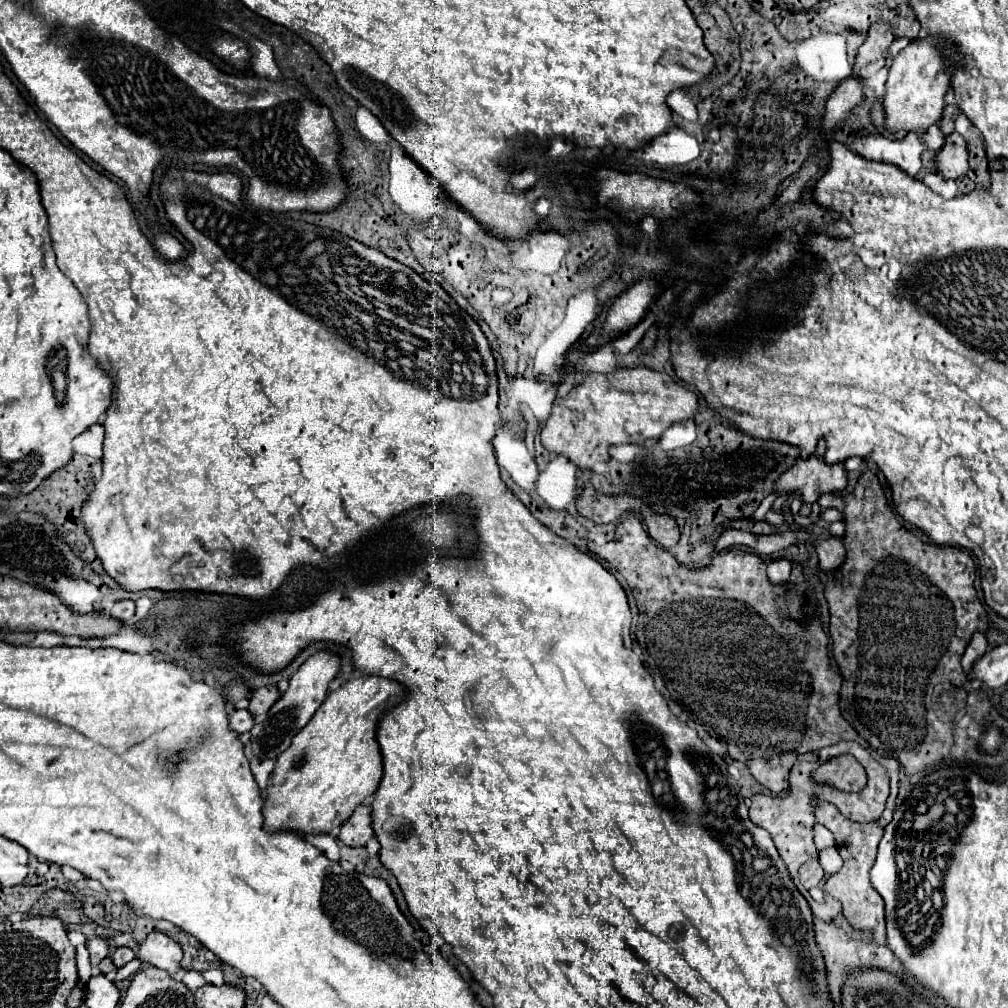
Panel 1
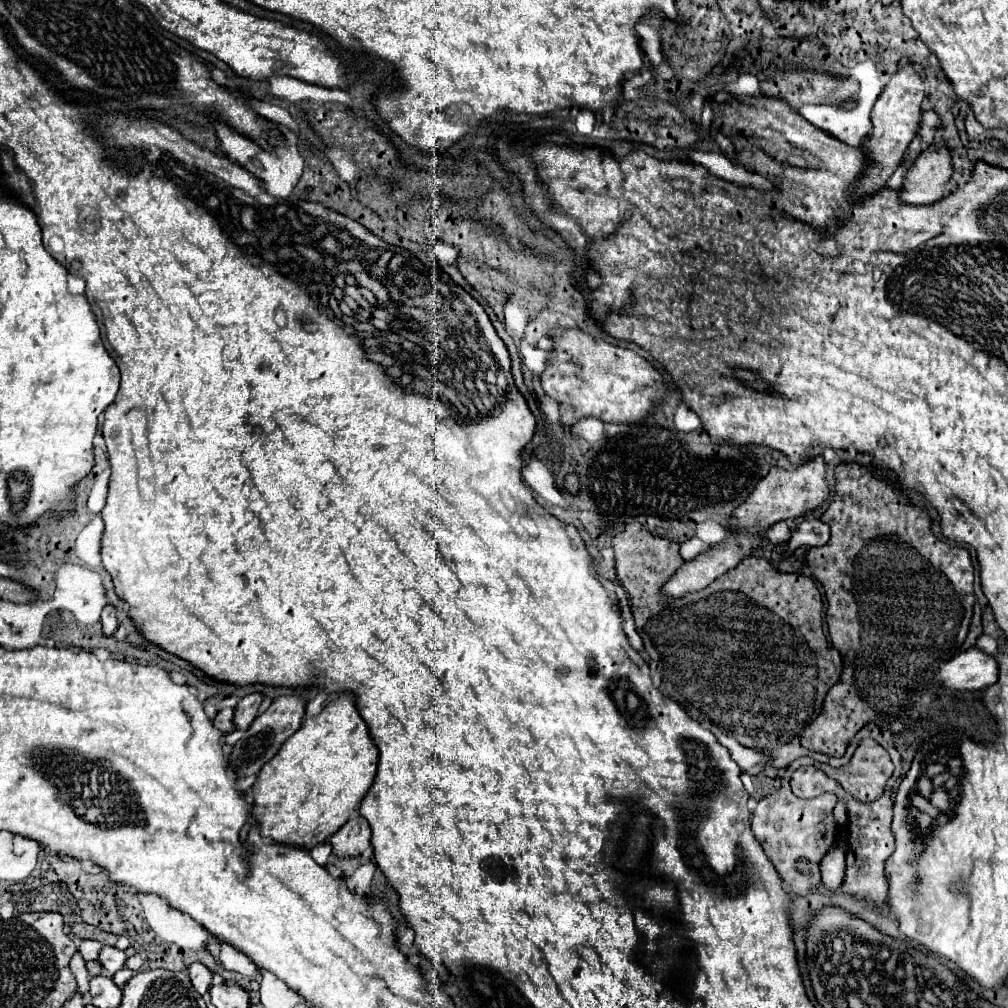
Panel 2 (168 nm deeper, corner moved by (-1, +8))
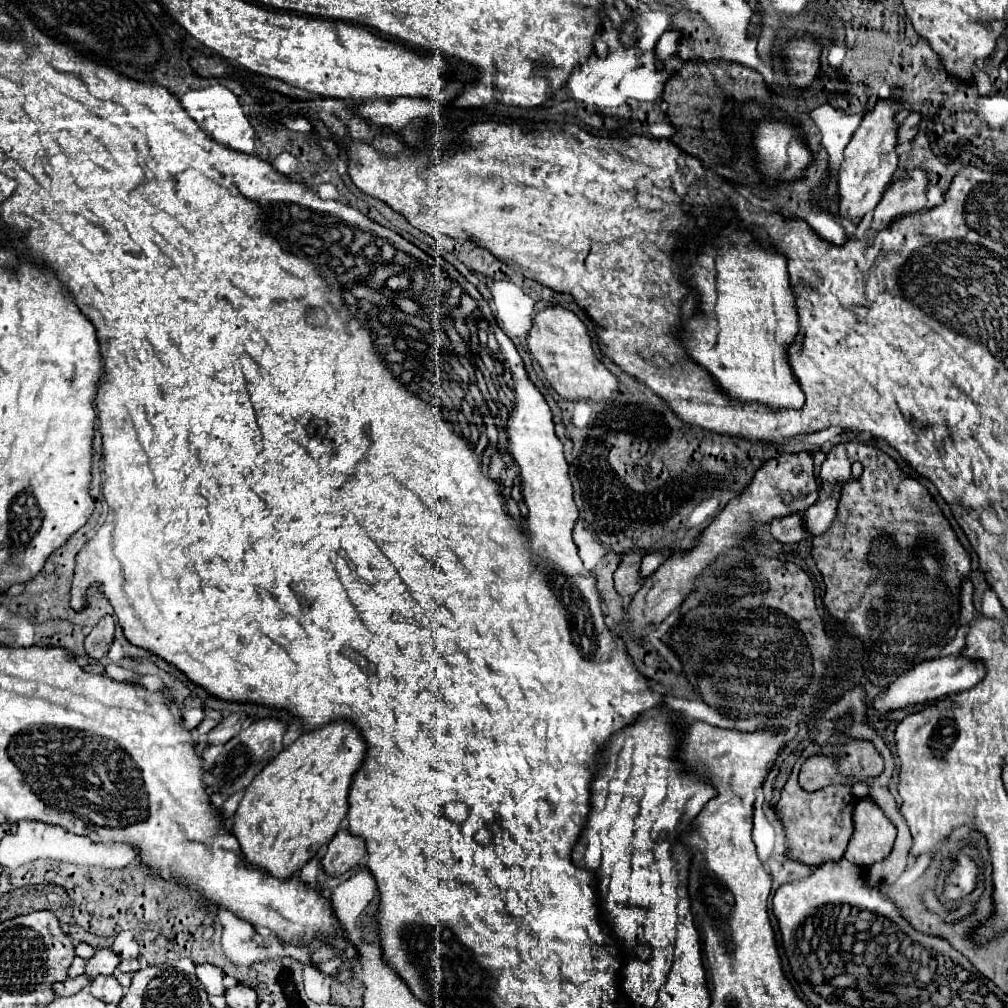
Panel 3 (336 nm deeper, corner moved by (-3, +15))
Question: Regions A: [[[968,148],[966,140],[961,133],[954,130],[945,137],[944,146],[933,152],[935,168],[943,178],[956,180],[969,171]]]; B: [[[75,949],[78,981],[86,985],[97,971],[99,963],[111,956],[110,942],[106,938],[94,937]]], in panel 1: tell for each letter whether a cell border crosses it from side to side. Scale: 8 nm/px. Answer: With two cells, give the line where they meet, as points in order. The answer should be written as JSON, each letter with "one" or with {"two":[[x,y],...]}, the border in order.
{"A":"one","B":{"two":[[86,944],[89,963],[96,970]]}}

